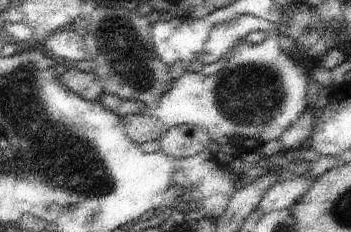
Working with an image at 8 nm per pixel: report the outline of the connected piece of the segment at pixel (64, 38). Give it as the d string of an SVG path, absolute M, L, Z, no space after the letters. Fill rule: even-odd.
M56 31L42 45L46 45L46 53L52 53L54 59L78 63L88 57L88 49L84 47L82 34L78 34L77 31Z

